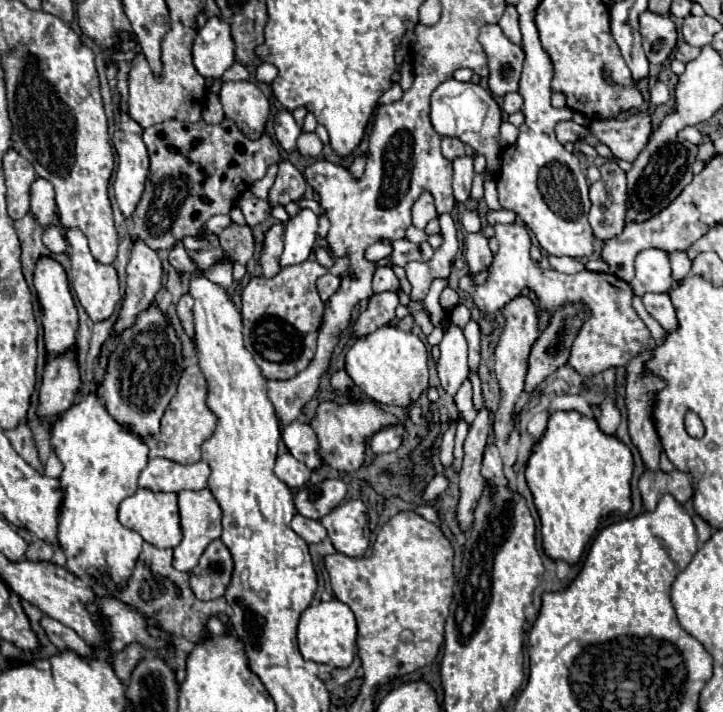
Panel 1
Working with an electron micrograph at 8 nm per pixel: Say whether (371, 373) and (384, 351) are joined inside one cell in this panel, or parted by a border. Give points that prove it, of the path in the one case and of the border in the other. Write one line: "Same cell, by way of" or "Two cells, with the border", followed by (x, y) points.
Same cell, by way of (377, 363)

